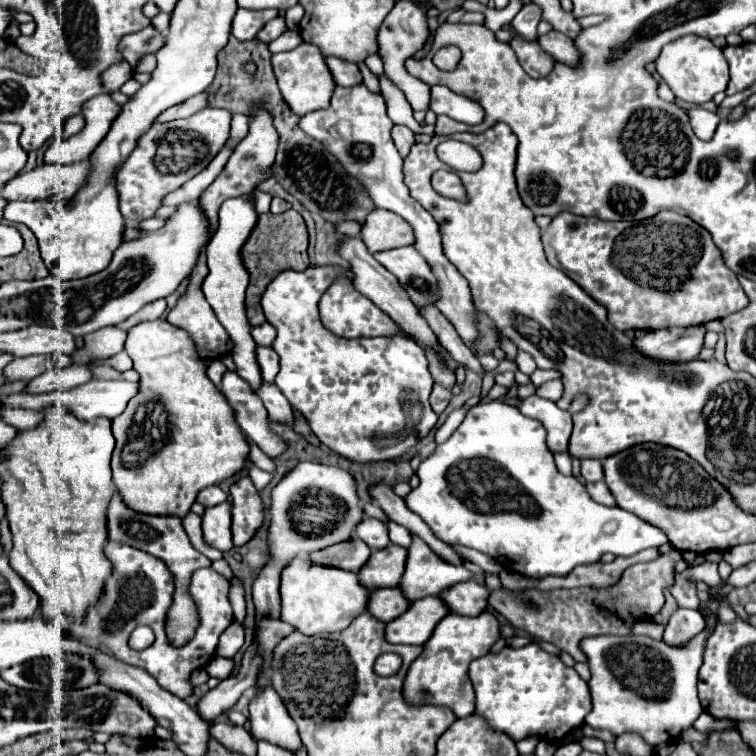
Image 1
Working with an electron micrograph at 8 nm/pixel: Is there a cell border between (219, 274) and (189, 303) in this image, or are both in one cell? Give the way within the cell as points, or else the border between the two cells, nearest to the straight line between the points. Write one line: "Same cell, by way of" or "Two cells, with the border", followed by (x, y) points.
Two cells, with the border (206, 244), (209, 272), (202, 284), (202, 290), (212, 310), (216, 313), (220, 324), (224, 326), (232, 339), (233, 350), (231, 354)

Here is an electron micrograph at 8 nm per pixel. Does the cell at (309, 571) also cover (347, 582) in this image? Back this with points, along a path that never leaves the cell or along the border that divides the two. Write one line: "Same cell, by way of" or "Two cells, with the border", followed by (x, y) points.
Same cell, by way of (328, 576)

